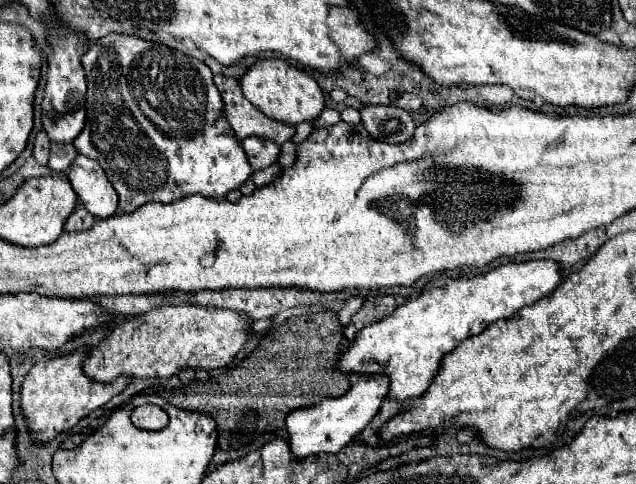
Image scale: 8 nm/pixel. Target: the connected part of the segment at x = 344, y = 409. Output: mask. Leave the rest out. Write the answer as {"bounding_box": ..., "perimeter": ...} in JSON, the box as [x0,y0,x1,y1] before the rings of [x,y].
{"bounding_box":[286,376,388,460],"perimeter":[[[360,376],[344,396],[328,398],[312,408],[300,408],[296,412],[290,412],[286,432],[288,432],[288,446],[290,446],[292,456],[298,460],[304,460],[304,458],[316,456],[320,452],[324,452],[324,454],[340,452],[376,416],[386,394],[388,394],[386,376]]]}

